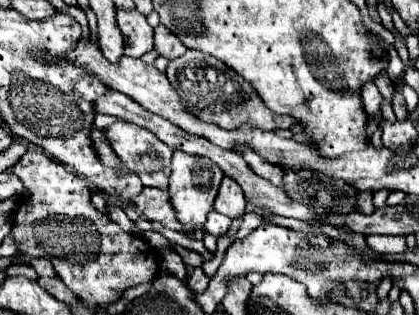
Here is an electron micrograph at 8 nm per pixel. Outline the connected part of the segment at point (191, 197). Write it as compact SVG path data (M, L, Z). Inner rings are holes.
M174 151L168 195L170 195L170 205L176 211L176 219L184 225L182 231L186 235L190 235L194 229L202 229L202 225L206 223L206 215L212 211L212 203L218 193L218 185L220 185L222 177L224 177L222 169L216 163L212 163L210 159L204 159L198 155L188 155L184 151Z

